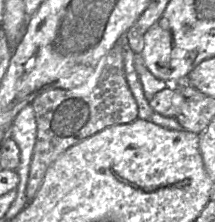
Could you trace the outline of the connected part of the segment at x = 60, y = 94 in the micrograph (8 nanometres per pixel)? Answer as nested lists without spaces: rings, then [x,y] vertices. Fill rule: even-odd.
[[[121,43],[115,44],[102,61],[97,81],[89,79],[73,89],[45,91],[33,100],[32,105],[37,137],[26,188],[27,204],[37,195],[48,167],[68,148],[105,128],[131,123],[138,118],[138,105],[125,76]]]

